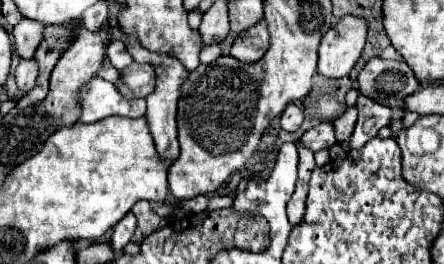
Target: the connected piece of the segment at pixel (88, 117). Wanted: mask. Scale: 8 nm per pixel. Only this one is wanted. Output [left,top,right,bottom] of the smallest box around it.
[77,78,145,124]

